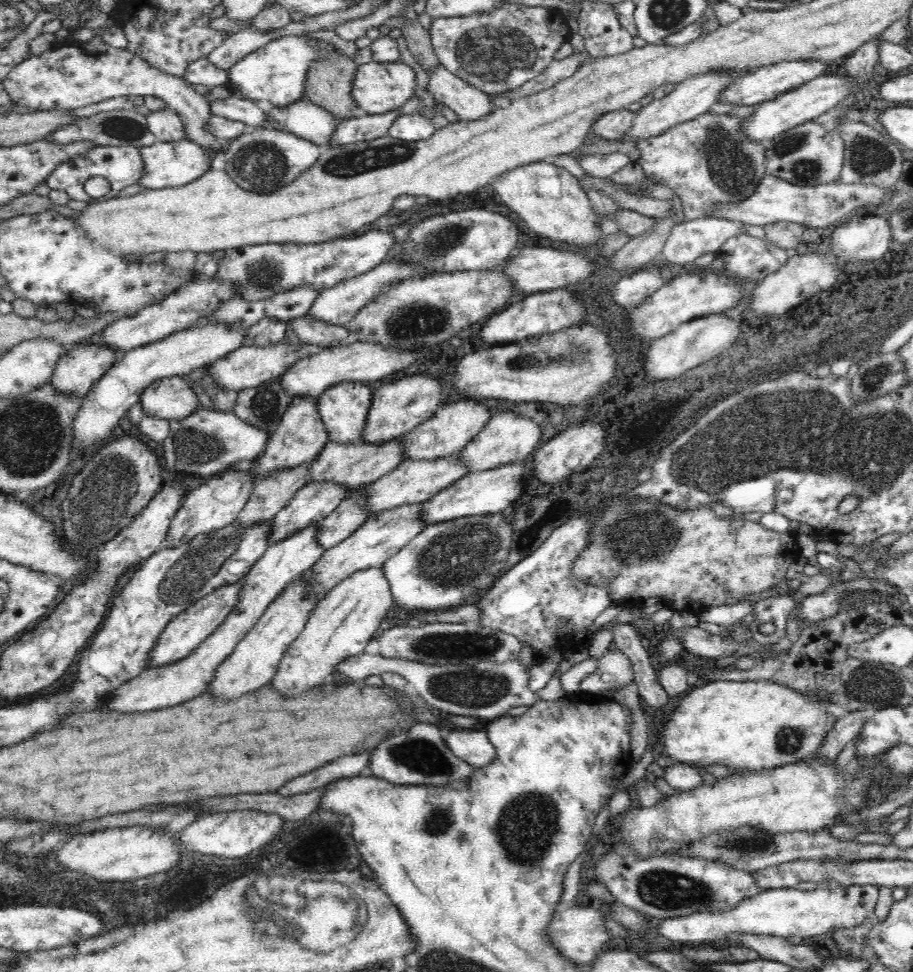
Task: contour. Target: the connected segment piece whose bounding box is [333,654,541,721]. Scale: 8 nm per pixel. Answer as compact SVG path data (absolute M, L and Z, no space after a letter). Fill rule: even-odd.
M358 654L346 657L338 663L333 674L341 674L351 682L367 678L372 674L383 675L393 672L402 675L408 684L409 690L416 690L435 713L460 714L472 716L476 719L494 720L505 715L510 708L515 706L532 706L540 701L528 687L529 670L513 657L508 662L490 662L480 660L472 665L468 664L424 664L403 658L384 658L372 654Z

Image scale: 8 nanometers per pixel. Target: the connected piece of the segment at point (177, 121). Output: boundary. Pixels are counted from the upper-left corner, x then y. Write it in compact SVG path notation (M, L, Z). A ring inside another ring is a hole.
M170 109L147 112L147 127L157 141L174 142L186 138L186 131L178 114Z

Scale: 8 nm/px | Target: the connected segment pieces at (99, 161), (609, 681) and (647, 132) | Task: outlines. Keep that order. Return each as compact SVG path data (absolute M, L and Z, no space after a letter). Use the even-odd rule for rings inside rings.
M132 145L124 146L94 146L89 148L86 153L73 156L71 159L58 164L53 173L45 180L45 183L52 190L64 190L72 200L80 200L80 202L99 203L106 199L116 197L120 190L138 184L140 178L144 176L144 161L142 161L142 153L140 149ZM95 176L103 176L107 178L111 184L111 189L107 195L98 199L90 197L84 191L84 184Z
M620 649L608 650L598 659L598 670L580 682L580 692L600 694L603 691L617 690L632 682L632 664Z
M727 69L705 72L691 76L681 83L675 85L670 94L661 100L650 102L648 106L642 107L634 116L632 128L626 132L626 136L622 136L618 141L637 142L638 139L647 139L648 137L655 137L661 135L665 130L692 120L694 117L705 114L709 111L714 104L720 101L721 95L724 90L734 84L740 76L753 72L754 70L748 69L747 71L736 71L736 69Z

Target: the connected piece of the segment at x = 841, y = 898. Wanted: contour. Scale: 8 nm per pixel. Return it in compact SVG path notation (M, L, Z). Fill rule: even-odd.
M820 884L814 890L803 891L794 888L766 889L742 900L734 910L726 912L690 912L688 916L678 916L660 920L656 926L656 935L672 943L680 942L685 946L698 947L715 940L726 940L742 934L760 934L789 939L793 936L802 939L830 934L837 929L852 929L860 926L874 914L878 904L876 885L847 885L830 887Z

